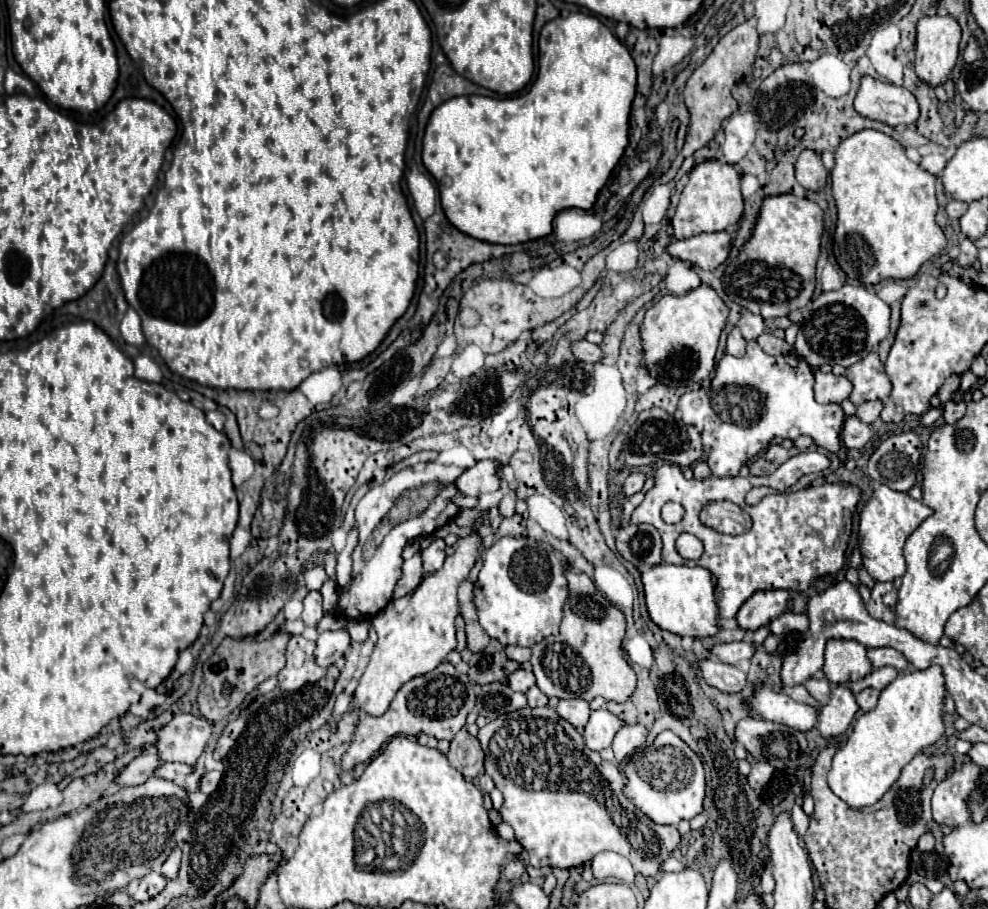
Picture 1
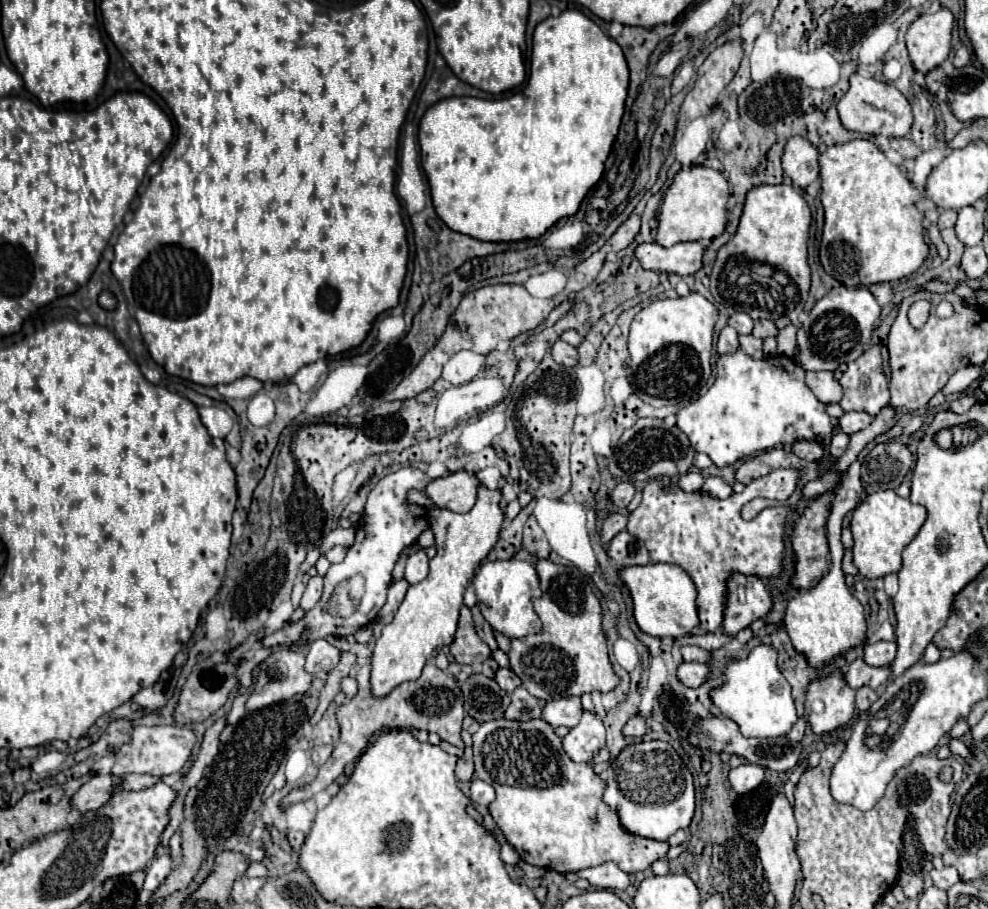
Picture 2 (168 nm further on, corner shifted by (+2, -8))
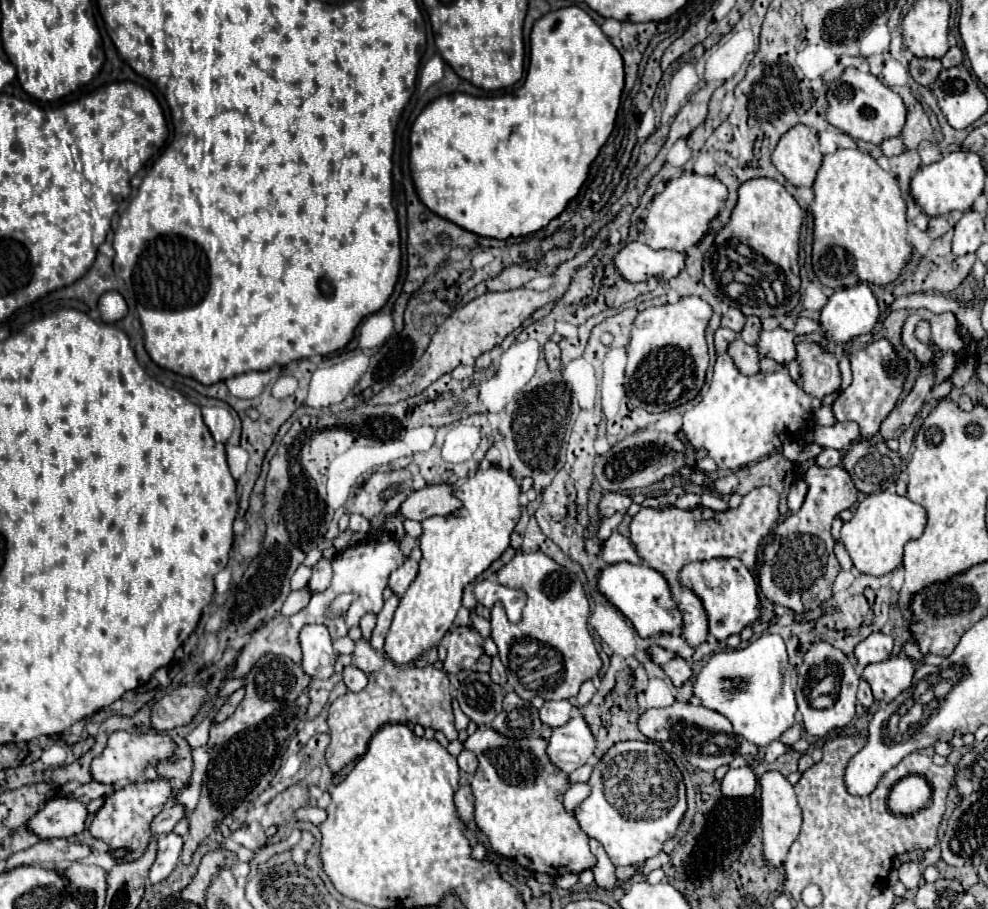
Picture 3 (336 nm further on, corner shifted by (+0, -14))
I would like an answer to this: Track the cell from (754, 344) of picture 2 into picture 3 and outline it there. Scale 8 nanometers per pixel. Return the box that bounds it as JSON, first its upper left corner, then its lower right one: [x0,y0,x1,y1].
[728,337,758,375]

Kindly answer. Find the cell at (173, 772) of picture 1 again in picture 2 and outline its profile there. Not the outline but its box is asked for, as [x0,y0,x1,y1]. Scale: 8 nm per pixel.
[120,773,160,791]

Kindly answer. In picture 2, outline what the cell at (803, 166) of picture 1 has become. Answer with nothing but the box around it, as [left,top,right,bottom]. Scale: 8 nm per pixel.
[782,137,820,189]

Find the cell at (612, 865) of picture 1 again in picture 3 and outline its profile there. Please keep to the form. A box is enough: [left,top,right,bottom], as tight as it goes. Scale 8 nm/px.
[590,839,616,889]

